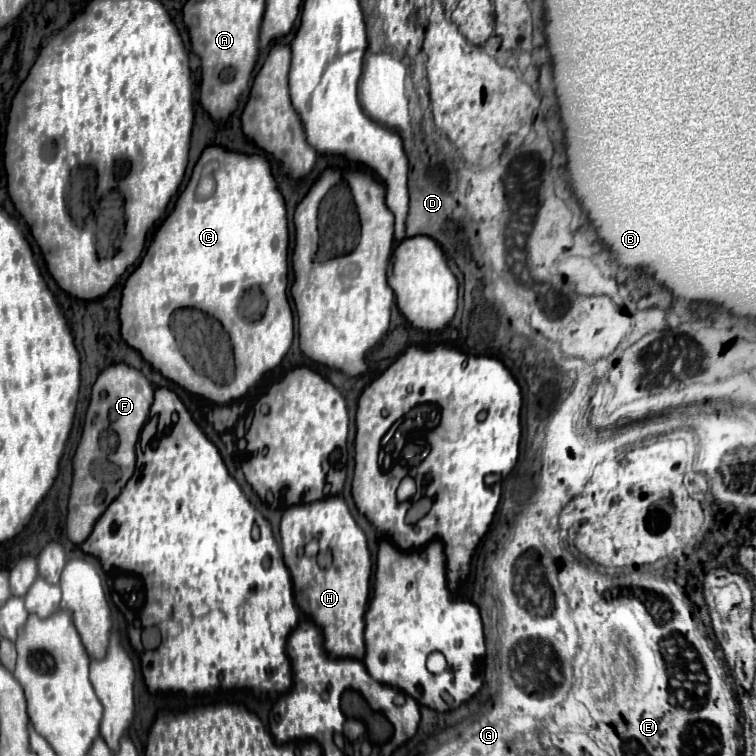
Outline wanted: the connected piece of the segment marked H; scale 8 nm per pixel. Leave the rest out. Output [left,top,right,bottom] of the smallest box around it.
[280,496,370,658]

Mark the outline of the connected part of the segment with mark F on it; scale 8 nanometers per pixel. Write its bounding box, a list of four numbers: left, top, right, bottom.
[66,362,154,544]

